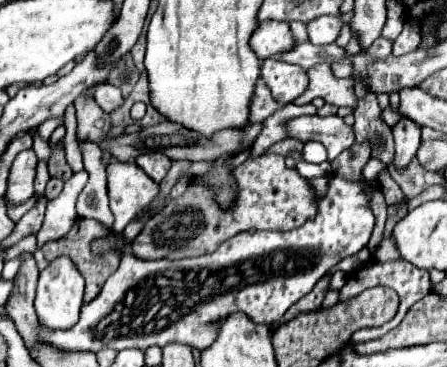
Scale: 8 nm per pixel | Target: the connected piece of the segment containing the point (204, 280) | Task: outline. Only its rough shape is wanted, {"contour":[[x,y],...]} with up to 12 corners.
{"contour":[[329,175],[317,215],[211,255],[131,253],[63,351],[213,345],[271,327],[373,231],[377,181]]}

